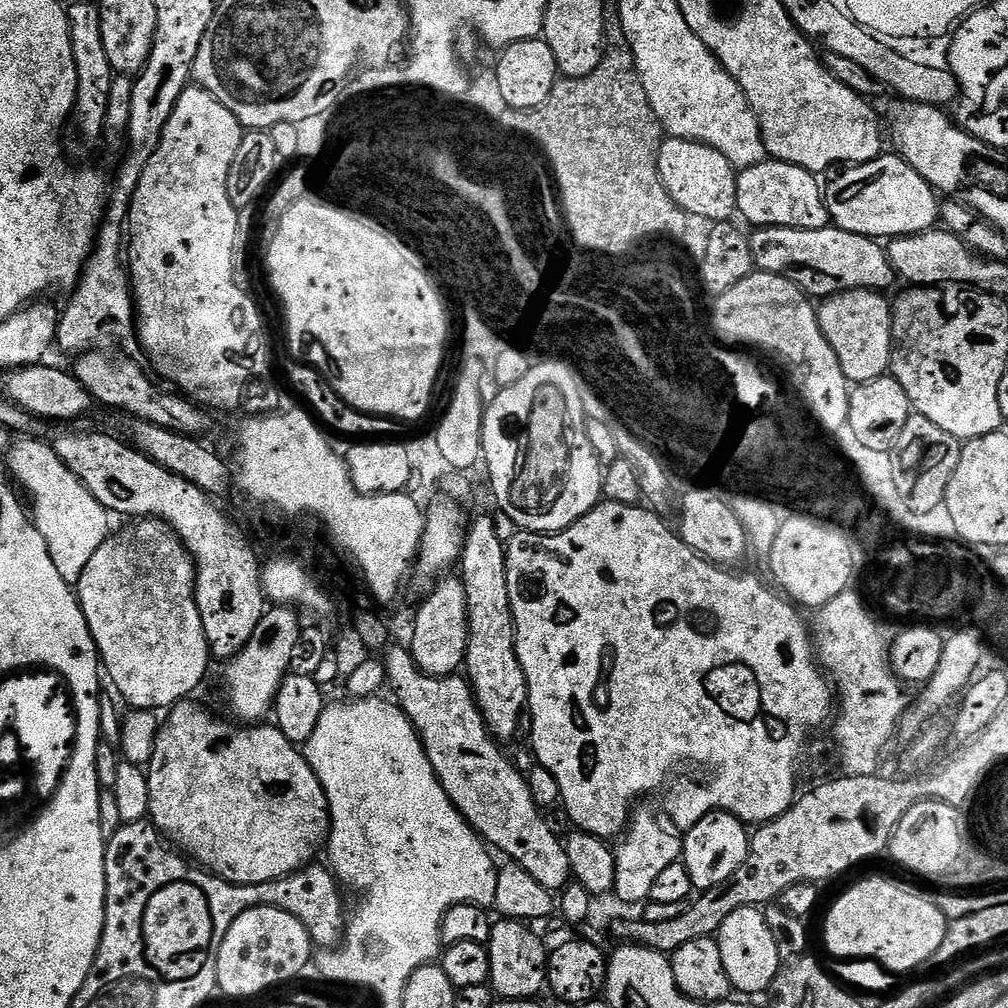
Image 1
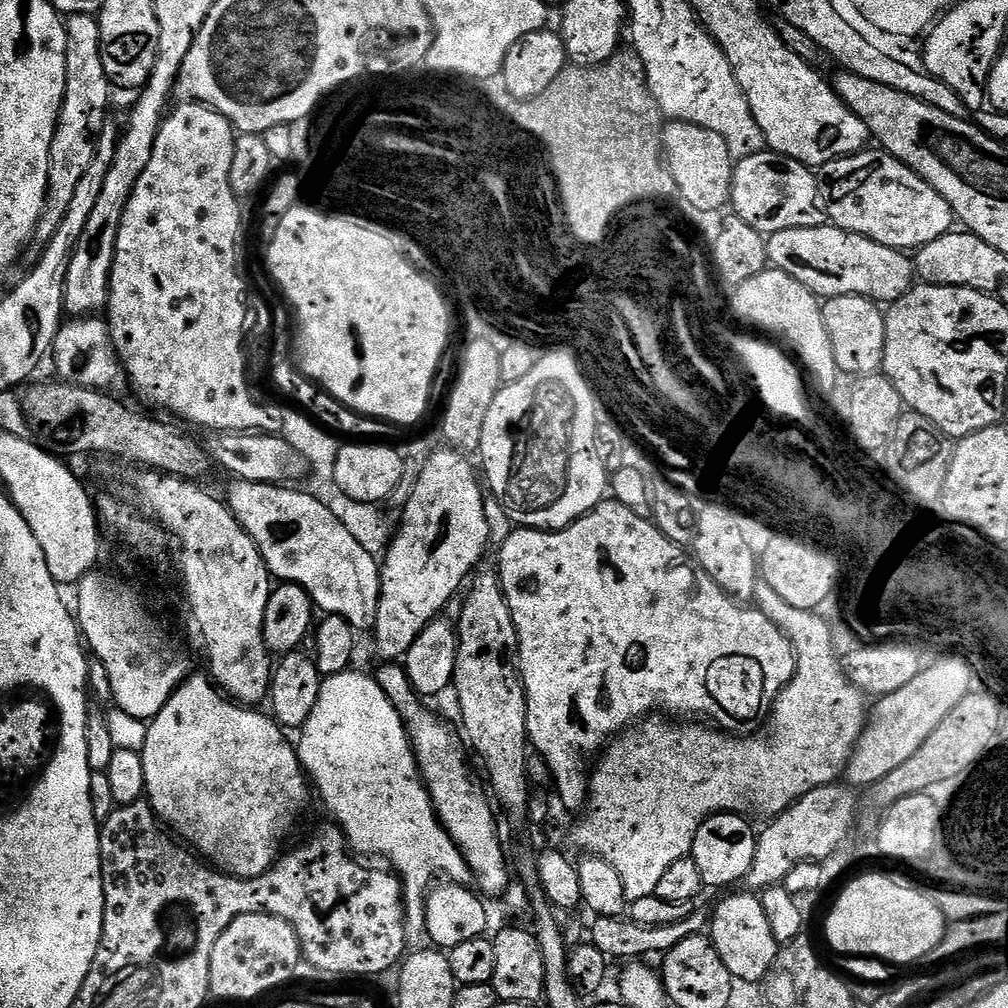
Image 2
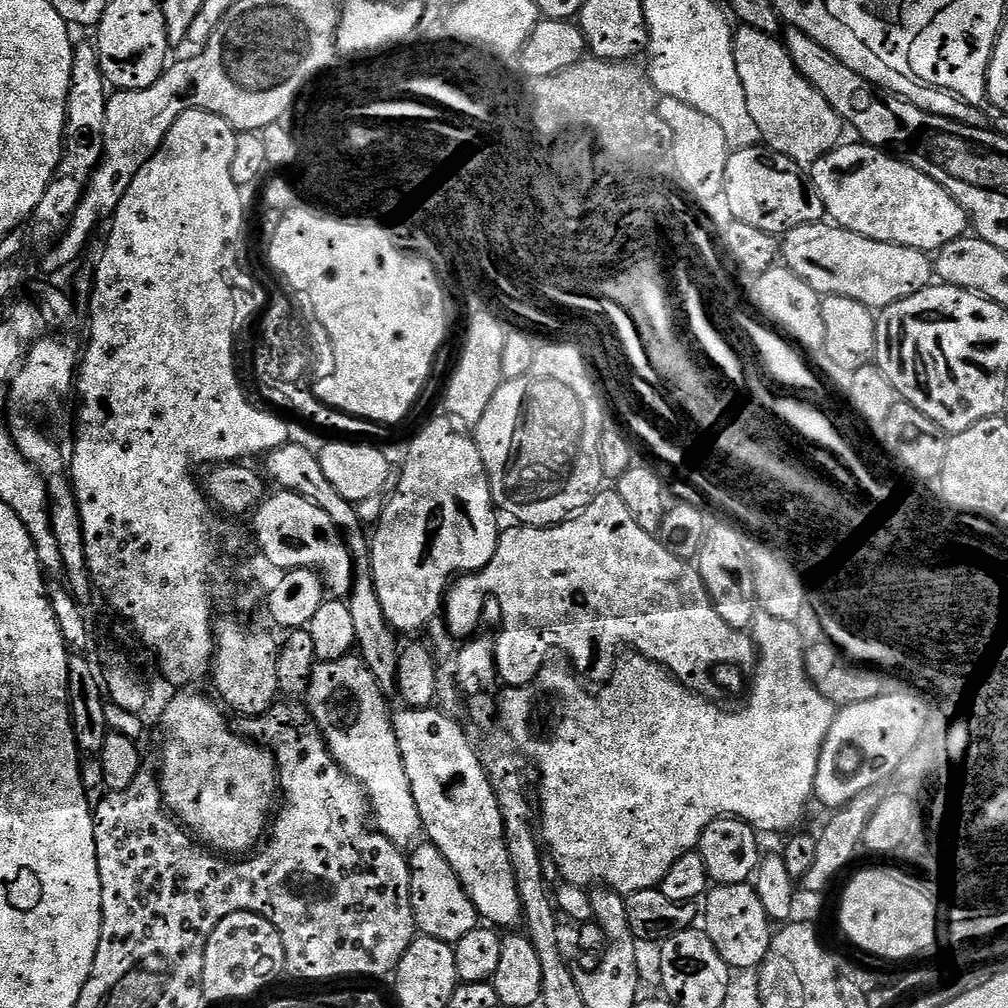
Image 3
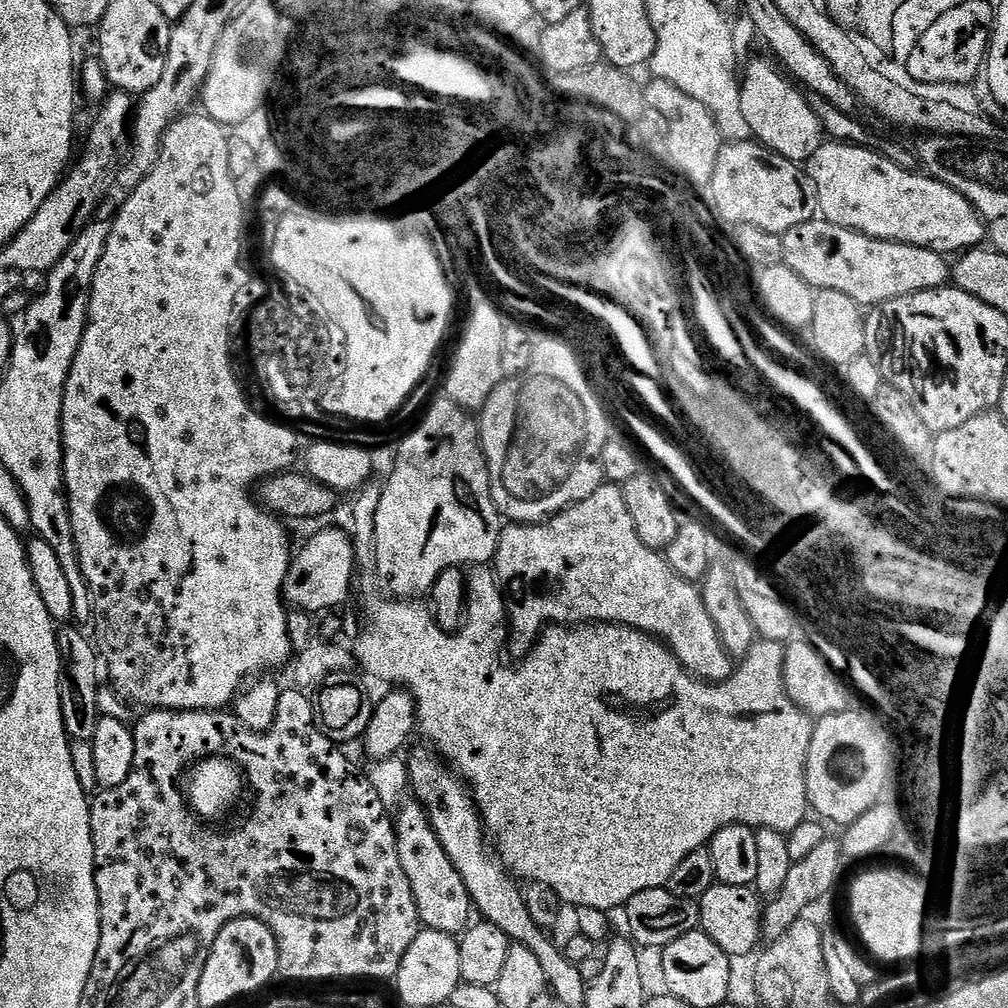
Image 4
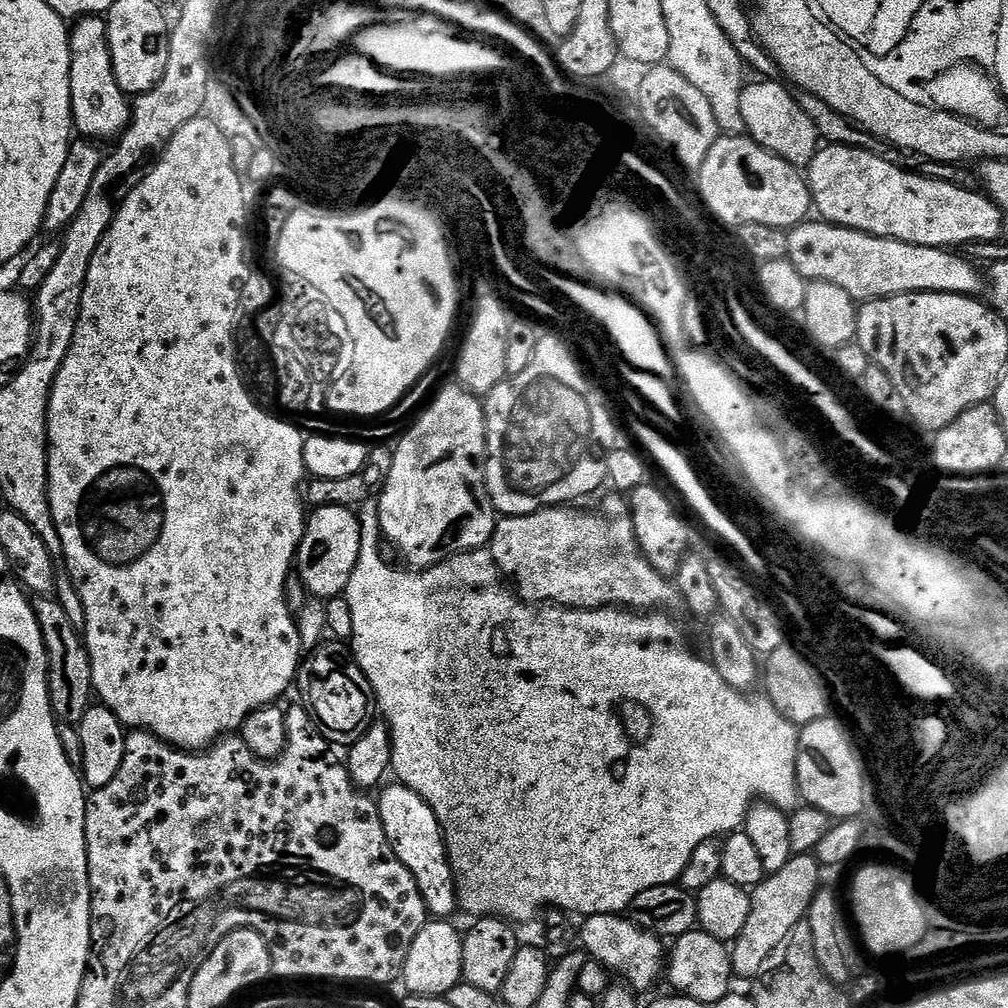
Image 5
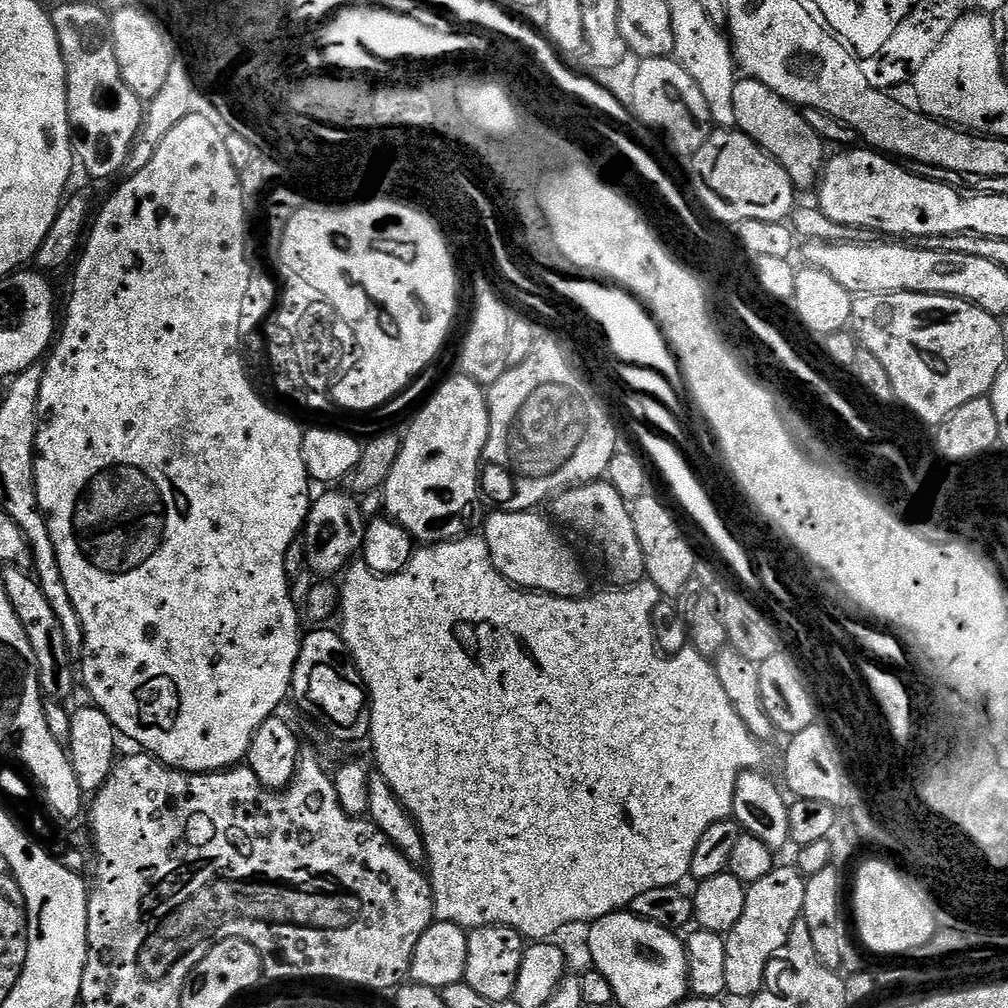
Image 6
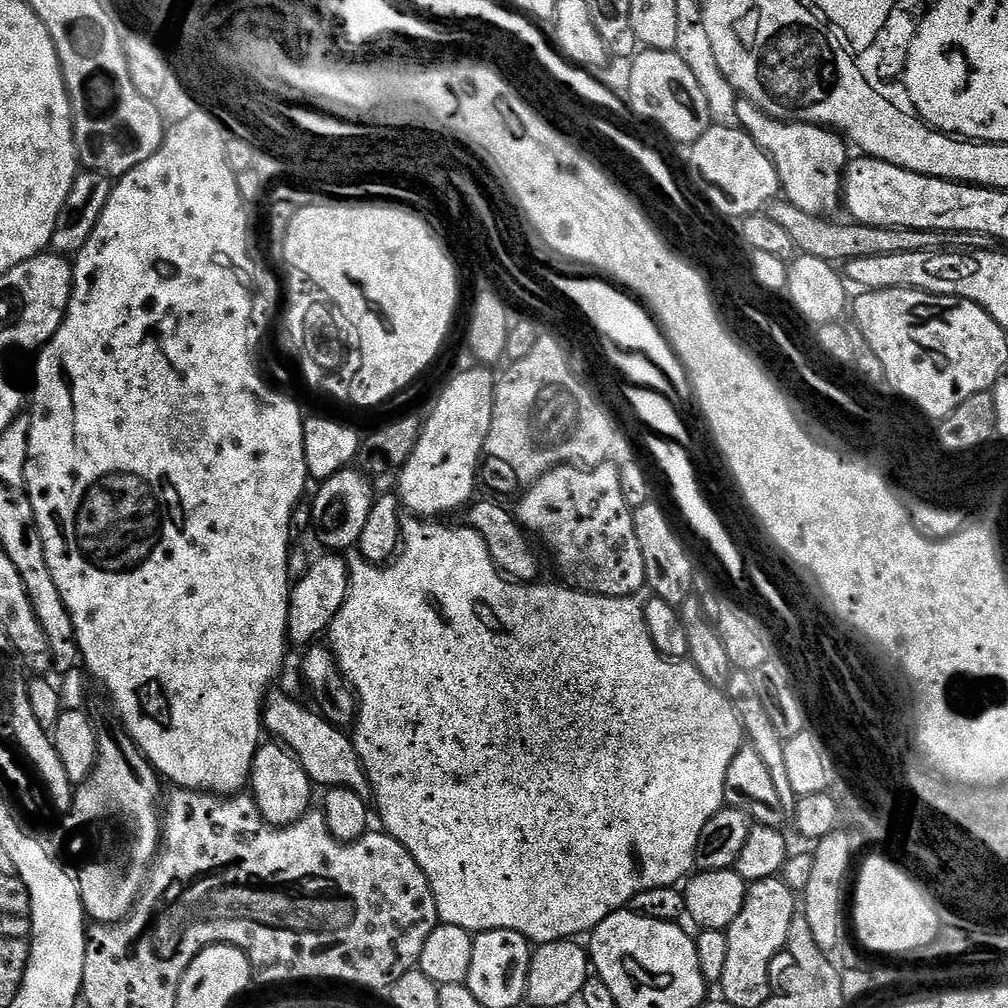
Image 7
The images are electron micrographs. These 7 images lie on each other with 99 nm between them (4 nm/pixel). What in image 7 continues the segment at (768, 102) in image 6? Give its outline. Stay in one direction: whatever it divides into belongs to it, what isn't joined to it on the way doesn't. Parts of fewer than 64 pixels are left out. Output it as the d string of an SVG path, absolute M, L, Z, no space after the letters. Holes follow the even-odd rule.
M743 98L737 99L736 109L739 127L748 132L774 162L783 199L798 206L798 210L806 210L806 214L831 217L832 211L842 204L842 181L850 159L849 145L827 127L807 122L793 124L784 118L768 117Z

